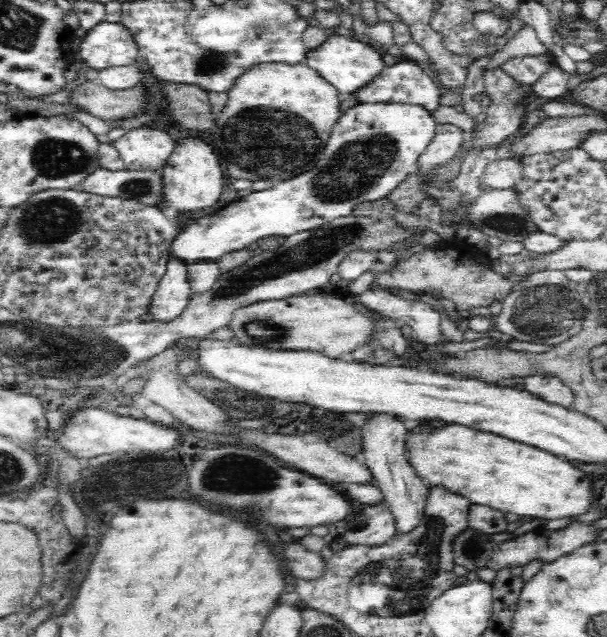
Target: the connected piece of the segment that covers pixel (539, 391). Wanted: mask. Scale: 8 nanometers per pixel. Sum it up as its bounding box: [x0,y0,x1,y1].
[524,374,573,408]

